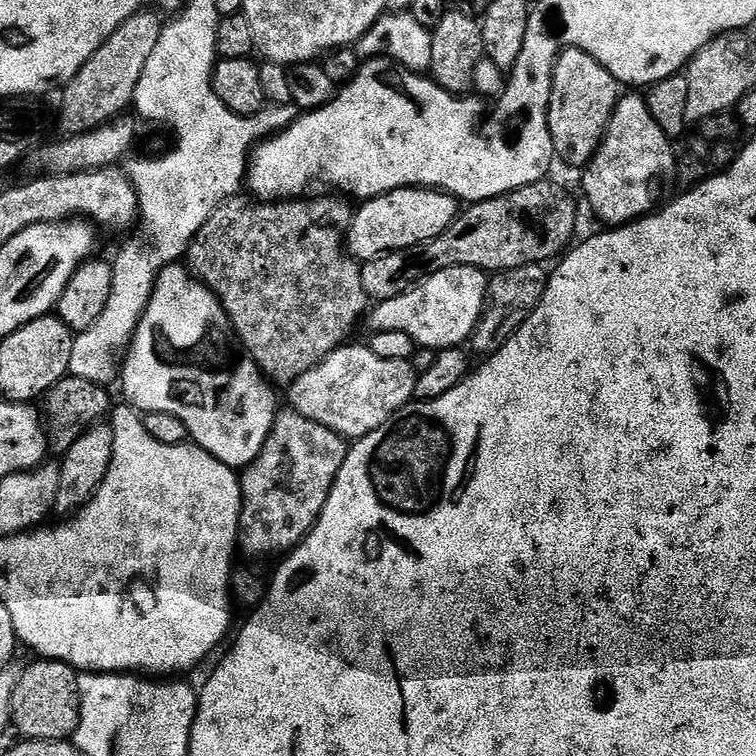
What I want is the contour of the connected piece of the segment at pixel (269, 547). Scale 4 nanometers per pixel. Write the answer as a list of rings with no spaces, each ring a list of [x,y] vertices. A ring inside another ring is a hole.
[[[291,410],[277,411],[276,421],[254,462],[243,469],[240,493],[244,505],[240,511],[238,548],[248,556],[276,556],[287,554],[308,537],[308,531],[318,522],[322,506],[336,481],[338,470],[348,456],[349,445],[345,437]]]

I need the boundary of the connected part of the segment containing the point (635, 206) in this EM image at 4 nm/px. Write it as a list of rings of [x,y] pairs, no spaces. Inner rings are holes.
[[[624,94],[617,99],[616,109],[612,111],[612,117],[608,123],[608,129],[604,132],[600,148],[588,161],[582,172],[584,196],[588,199],[593,214],[604,223],[601,224],[604,226],[630,224],[642,216],[657,211],[658,205],[665,199],[664,191],[667,190],[668,183],[671,185],[676,179],[677,153],[672,152],[673,141],[666,134],[662,134],[658,122],[654,122],[654,117],[650,115],[644,96],[632,95],[636,96]]]

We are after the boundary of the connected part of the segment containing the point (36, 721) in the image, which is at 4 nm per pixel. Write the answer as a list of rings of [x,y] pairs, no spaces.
[[[36,658],[33,661],[21,671],[18,686],[14,686],[12,724],[25,740],[71,741],[80,721],[77,669],[60,660]]]

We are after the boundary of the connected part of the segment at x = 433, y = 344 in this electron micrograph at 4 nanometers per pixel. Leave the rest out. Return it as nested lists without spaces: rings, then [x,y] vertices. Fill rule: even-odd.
[[[459,264],[446,270],[438,270],[438,274],[425,276],[423,280],[411,285],[407,290],[402,290],[394,298],[379,301],[367,313],[366,324],[369,324],[372,332],[397,331],[398,334],[409,336],[421,348],[459,348],[471,341],[474,326],[478,326],[482,318],[484,305],[488,303],[489,279],[489,273],[474,266]]]

